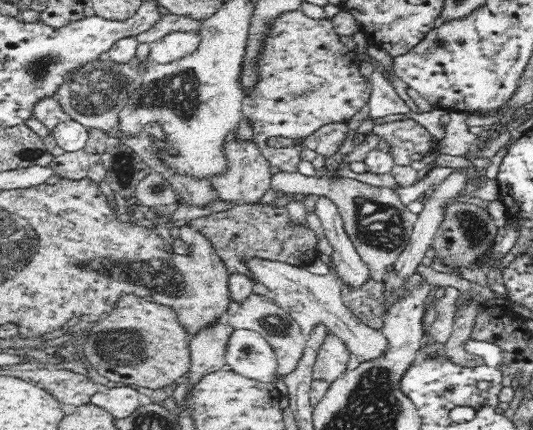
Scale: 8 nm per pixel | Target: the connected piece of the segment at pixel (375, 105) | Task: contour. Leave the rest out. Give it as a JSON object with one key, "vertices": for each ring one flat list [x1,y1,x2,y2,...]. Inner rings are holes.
{"vertices":[[374,70,369,77,371,91,368,93,369,113,361,119,361,123,366,120,376,120,386,115,399,115,399,113,409,113,409,107,403,99,395,92,395,89,377,70]]}

